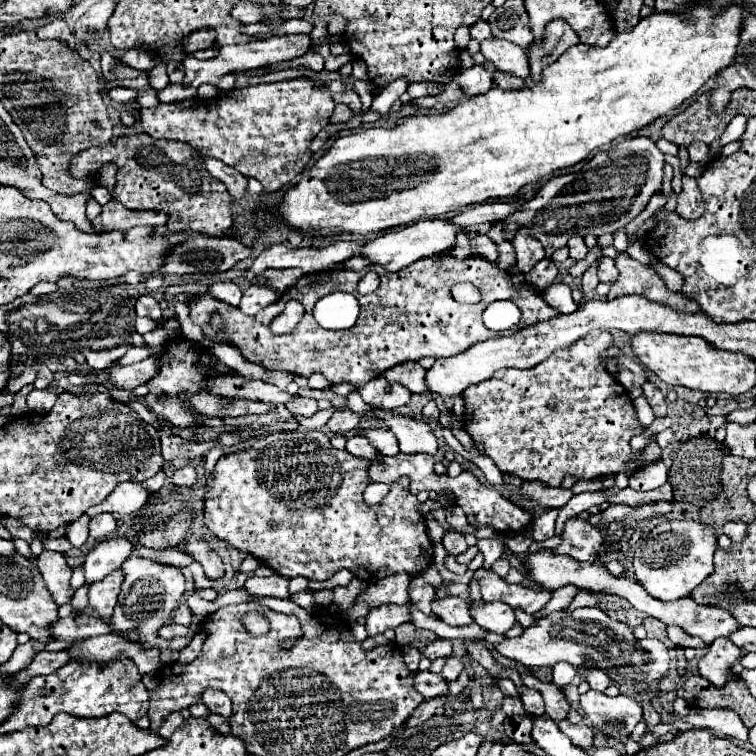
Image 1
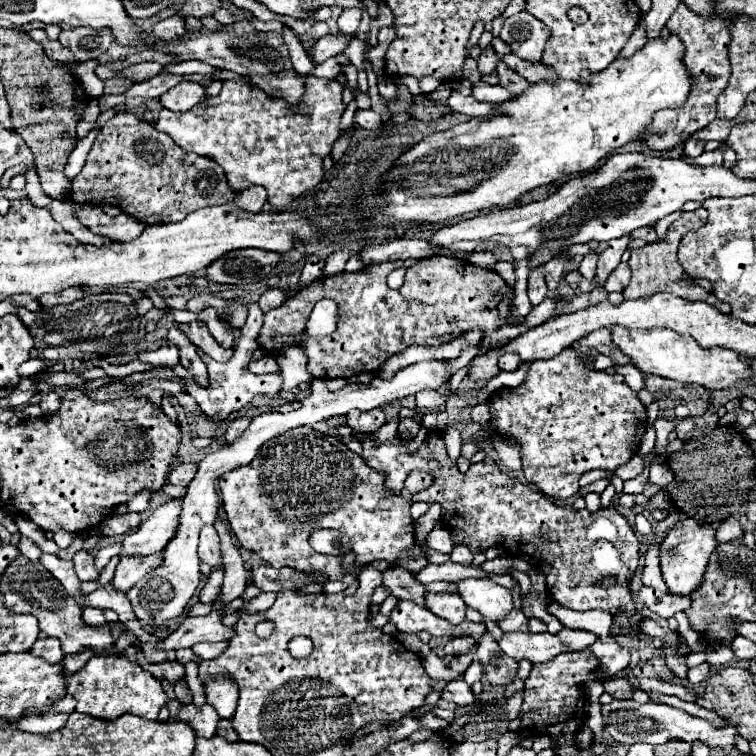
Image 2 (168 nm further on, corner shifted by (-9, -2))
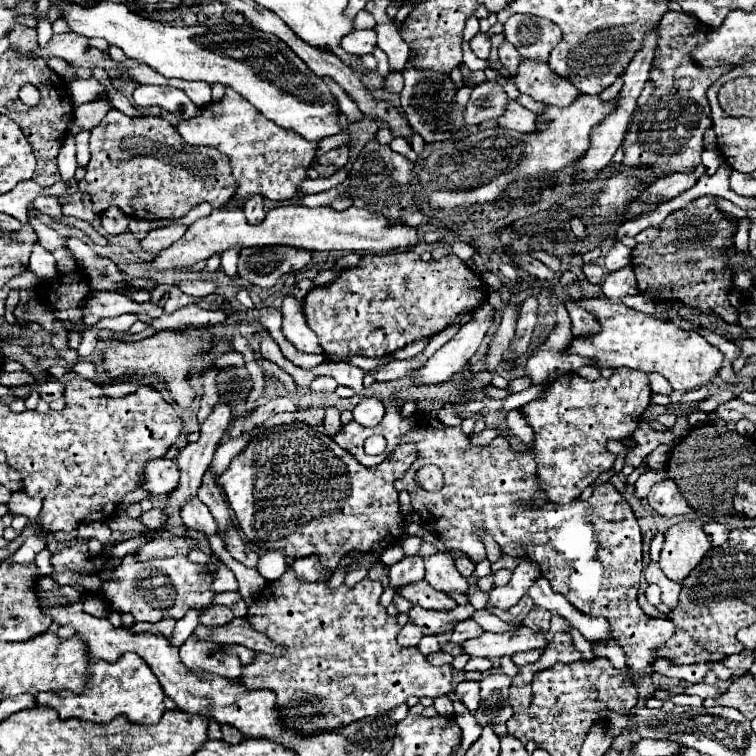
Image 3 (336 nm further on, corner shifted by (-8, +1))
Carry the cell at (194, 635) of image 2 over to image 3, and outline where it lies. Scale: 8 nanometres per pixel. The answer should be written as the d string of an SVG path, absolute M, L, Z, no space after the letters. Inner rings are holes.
M233 618L231 624L223 624L223 628L211 628L211 632L207 632L207 628L197 626L193 636L199 636L199 640L215 640L217 644L235 642L235 644L243 644L255 652L267 652L267 654L275 654L275 656L279 656L283 652L265 634L257 632L249 624L247 618Z

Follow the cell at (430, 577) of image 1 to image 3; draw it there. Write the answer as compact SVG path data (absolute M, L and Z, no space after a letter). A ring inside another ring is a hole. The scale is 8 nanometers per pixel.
M419 556L403 558L389 570L389 586L395 590L419 580L423 580L423 560Z

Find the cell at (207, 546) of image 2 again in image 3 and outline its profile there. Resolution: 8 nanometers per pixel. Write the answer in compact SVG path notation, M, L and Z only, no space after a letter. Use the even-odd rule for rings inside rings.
M199 498L189 500L189 502L181 508L181 516L183 516L183 522L187 524L187 528L201 530L205 536L217 534L217 524L215 524L211 512L207 510L207 506L205 506Z

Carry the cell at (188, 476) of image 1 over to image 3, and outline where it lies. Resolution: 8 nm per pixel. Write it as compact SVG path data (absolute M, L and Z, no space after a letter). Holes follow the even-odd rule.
M159 458L159 460L151 460L145 466L145 484L143 488L151 494L169 494L171 490L175 490L175 486L179 484L179 466L177 460L169 460L169 458Z

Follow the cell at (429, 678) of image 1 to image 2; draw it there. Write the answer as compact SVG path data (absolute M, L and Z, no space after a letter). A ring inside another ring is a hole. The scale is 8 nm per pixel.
M464 679L450 681L442 691L442 699L454 701L458 707L466 707L466 705L474 705L476 703L476 695L472 693L470 685Z

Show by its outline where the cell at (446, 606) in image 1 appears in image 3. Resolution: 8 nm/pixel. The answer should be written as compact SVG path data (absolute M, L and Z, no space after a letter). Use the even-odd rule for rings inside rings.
M425 580L415 582L411 586L403 586L397 592L403 594L403 598L407 598L411 604L423 606L427 610L451 610L457 606L457 602L451 596L431 588Z

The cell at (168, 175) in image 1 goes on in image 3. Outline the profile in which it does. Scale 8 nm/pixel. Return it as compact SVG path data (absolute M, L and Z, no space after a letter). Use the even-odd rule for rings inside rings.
M111 108L99 126L91 130L91 160L83 180L77 182L81 192L87 192L93 200L97 214L105 212L109 206L117 206L123 214L141 220L157 218L177 218L185 216L193 206L209 202L213 208L223 206L235 194L235 180L231 176L231 166L227 156L215 152L207 146L189 146L177 130L163 118L157 116L125 116L123 112Z

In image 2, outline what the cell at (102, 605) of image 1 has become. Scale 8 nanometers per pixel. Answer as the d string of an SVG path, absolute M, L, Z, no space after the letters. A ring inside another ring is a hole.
M152 553L152 555L134 555L134 557L122 557L118 567L116 567L116 575L112 579L114 587L122 593L126 593L134 583L138 583L146 573L150 573L152 569L160 567L164 555L162 553Z

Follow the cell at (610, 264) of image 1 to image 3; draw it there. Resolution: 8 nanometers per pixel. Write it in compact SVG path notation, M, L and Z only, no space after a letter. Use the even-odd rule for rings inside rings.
M625 266L621 270L611 272L605 278L601 290L603 290L603 294L607 298L621 298L621 296L627 296L627 294L637 294L639 290L637 290L633 268L631 266Z

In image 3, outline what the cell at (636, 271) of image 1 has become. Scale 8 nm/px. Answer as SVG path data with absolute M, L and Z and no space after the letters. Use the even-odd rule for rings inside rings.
M701 196L685 208L673 212L667 216L667 222L661 226L661 234L653 242L637 244L633 248L631 268L637 276L639 292L651 300L673 300L697 306L705 312L711 310L725 322L735 322L739 312L727 300L727 288L733 276L719 252L733 244L733 232L735 228L715 208L713 196Z

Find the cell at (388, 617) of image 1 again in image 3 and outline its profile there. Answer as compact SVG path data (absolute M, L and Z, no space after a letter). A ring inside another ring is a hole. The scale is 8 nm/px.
M471 604L457 606L455 610L425 610L421 606L413 606L409 610L409 622L417 624L423 634L439 634L443 630L451 630L455 624L469 620L473 616L475 608Z

